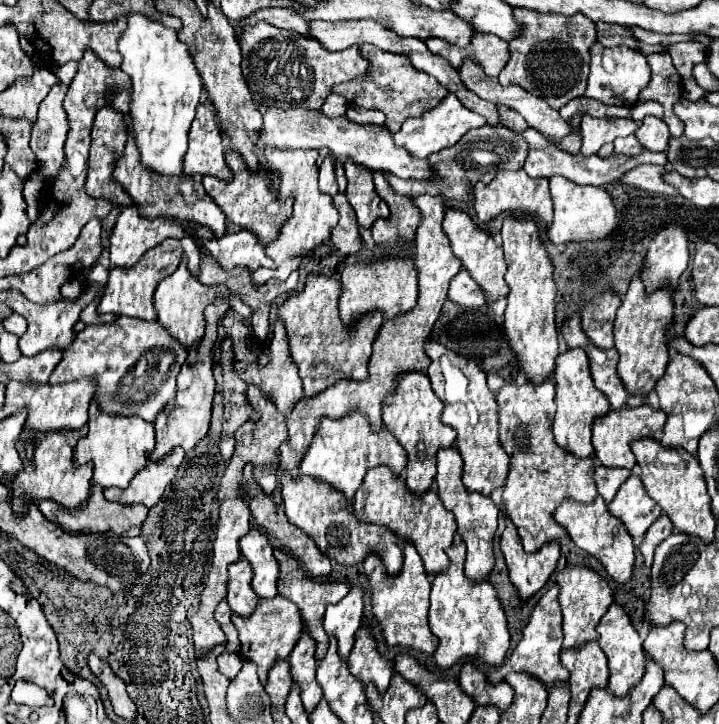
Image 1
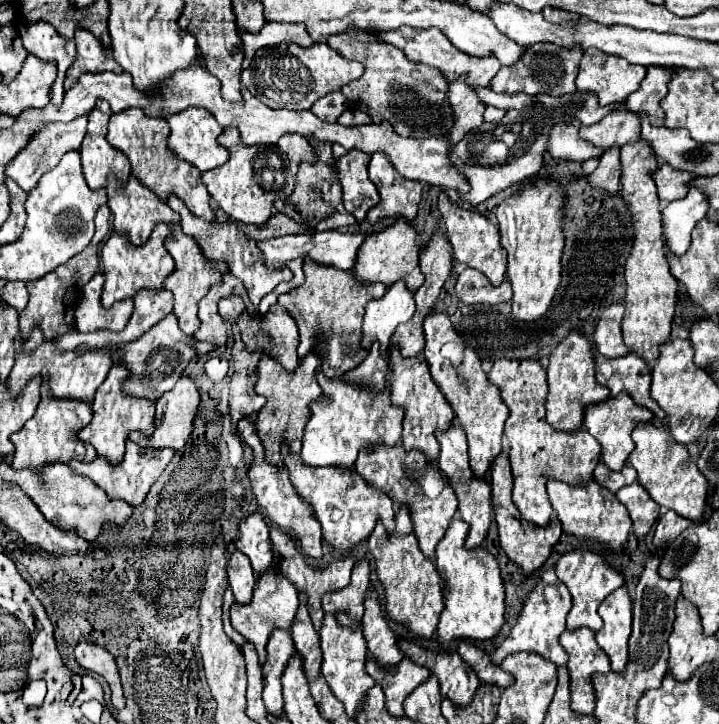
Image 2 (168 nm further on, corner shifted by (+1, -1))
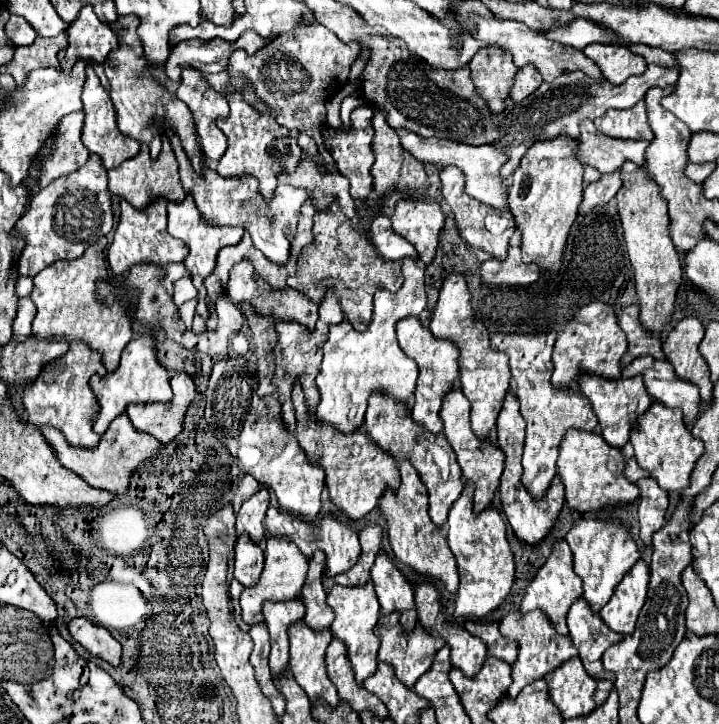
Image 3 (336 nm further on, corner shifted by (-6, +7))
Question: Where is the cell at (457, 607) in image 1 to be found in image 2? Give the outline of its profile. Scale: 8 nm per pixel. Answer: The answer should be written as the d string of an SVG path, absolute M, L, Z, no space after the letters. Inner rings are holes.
M453 520L443 542L437 546L437 570L443 578L443 612L439 616L439 644L447 646L453 640L493 640L505 624L505 588L499 576L497 560L483 548L465 550L467 522Z

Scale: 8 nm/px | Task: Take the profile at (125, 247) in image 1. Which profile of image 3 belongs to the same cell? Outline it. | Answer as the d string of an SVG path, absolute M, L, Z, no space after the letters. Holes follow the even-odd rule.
M162 134L162 150L158 154L158 158L150 158L150 150L146 144L142 144L140 148L140 154L136 154L134 158L122 162L120 166L108 170L108 188L114 196L120 196L124 200L128 200L134 208L142 210L146 208L154 198L158 196L164 196L168 200L184 200L186 198L186 192L180 184L180 174L178 174L178 162L176 162L176 156L172 152L172 146L170 146L170 140L166 134Z

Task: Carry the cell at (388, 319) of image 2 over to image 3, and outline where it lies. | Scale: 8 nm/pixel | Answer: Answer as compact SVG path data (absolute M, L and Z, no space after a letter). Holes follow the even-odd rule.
M414 258L402 260L404 284L392 294L388 290L378 290L374 296L374 314L366 332L356 332L348 320L330 328L328 342L324 344L322 370L316 378L320 390L320 404L316 408L316 418L342 430L352 432L364 424L366 402L374 390L380 390L398 402L408 404L414 394L418 366L412 358L402 354L394 326L406 316L418 316L426 308L426 290L424 290L424 266Z

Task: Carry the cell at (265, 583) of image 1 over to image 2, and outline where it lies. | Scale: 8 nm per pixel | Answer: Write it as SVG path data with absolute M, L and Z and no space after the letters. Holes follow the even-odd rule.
M261 512L247 516L239 524L239 538L235 540L235 548L251 560L253 572L257 576L263 576L269 570L269 566L273 562L273 554L271 554L269 528L267 528Z

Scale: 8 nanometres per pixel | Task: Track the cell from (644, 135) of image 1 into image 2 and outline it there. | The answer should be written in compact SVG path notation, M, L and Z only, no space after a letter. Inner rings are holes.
M639 138L639 142L631 142L621 148L621 166L621 194L629 202L635 218L635 244L625 264L627 294L625 316L621 322L623 342L633 354L637 354L639 358L651 358L649 364L655 364L659 358L659 346L669 340L677 300L677 280L669 270L665 244L661 238L661 210L657 186L651 180L651 172L659 166L659 160L651 150L651 144L645 138Z

